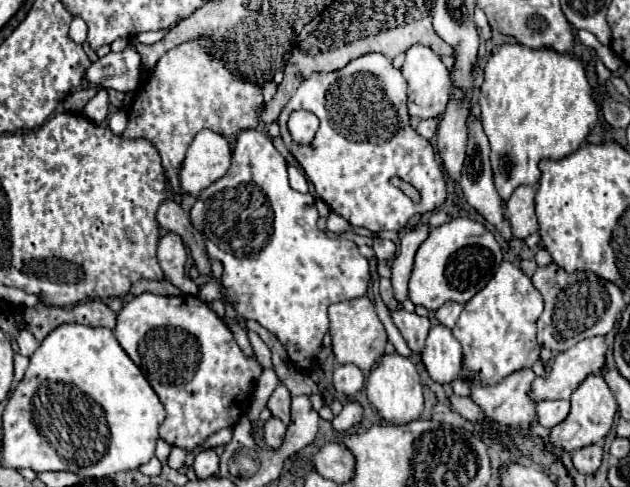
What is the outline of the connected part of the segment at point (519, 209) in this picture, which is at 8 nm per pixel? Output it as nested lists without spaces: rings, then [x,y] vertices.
[[[522,185],[512,193],[506,205],[506,217],[508,221],[512,221],[512,233],[518,239],[526,239],[528,235],[538,231],[534,197],[536,197],[536,185]]]

